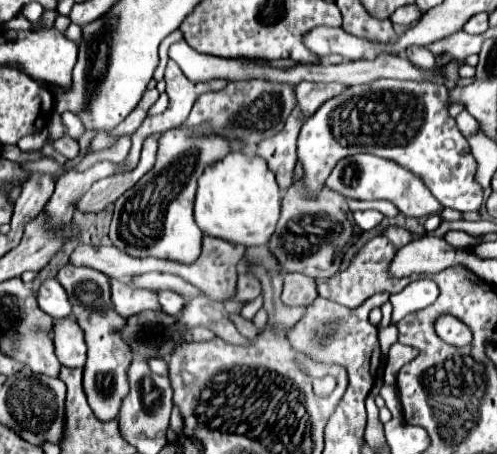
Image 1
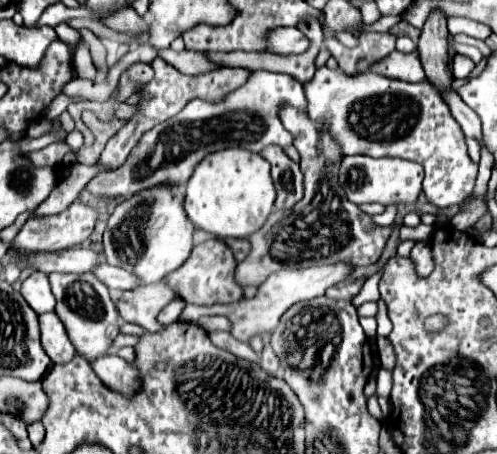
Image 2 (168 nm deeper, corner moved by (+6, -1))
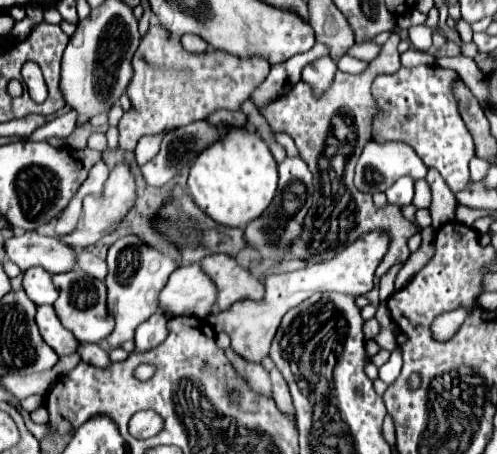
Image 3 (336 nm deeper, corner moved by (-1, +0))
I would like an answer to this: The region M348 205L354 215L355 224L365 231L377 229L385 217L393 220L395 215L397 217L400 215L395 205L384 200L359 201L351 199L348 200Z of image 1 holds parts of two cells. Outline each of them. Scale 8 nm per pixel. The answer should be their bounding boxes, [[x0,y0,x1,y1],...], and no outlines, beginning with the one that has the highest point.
[[348,199,400,220],[352,210,385,231]]

